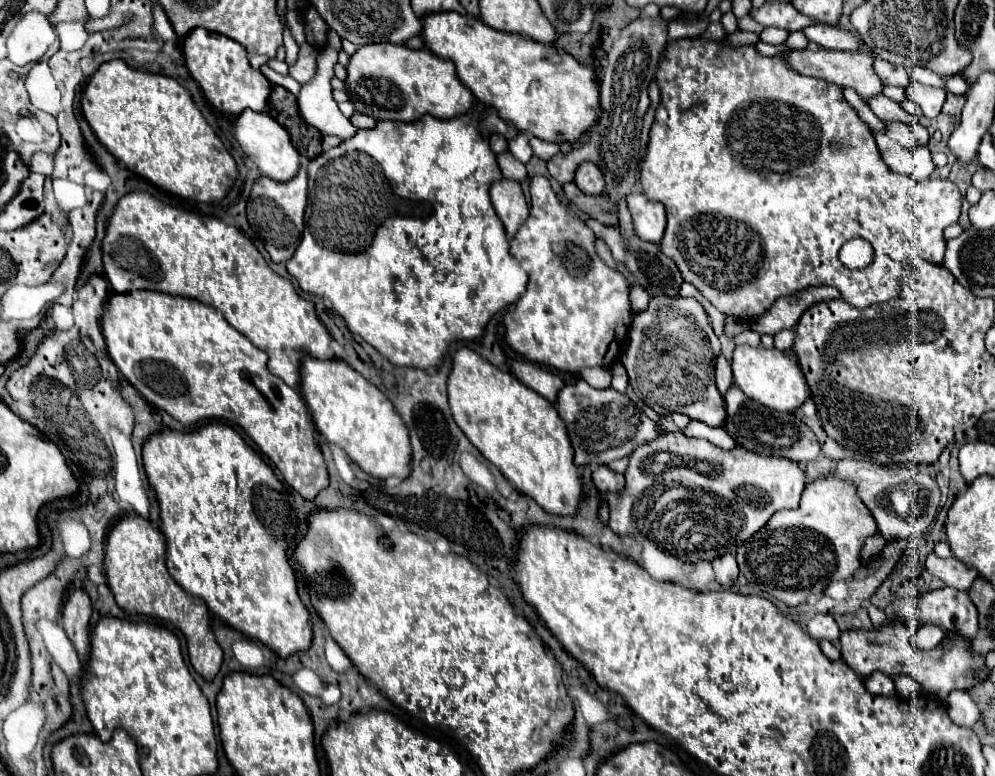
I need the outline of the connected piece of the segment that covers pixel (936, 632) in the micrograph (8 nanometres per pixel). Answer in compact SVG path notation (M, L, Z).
M921 627L917 633L915 633L915 637L913 637L913 643L915 643L915 647L921 651L929 651L931 647L937 647L939 643L943 641L943 631L941 631L941 627Z

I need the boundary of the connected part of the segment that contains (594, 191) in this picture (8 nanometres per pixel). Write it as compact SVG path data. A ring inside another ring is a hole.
M581 163L575 173L575 185L585 191L585 195L601 195L605 181L597 165L593 163Z

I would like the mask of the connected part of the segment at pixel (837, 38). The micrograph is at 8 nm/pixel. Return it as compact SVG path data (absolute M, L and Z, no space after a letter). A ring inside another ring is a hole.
M809 25L803 29L805 37L825 49L841 49L841 51L855 51L859 47L859 37L853 37L849 31L843 31L841 27L829 27L829 25Z

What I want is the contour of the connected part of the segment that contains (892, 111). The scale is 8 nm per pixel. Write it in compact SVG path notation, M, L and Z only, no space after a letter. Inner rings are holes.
M877 95L875 99L869 99L867 105L873 109L873 113L883 119L885 123L891 123L891 121L903 121L903 123L909 123L909 125L917 125L917 119L913 119L901 103L895 103L893 99L887 99L885 95Z

